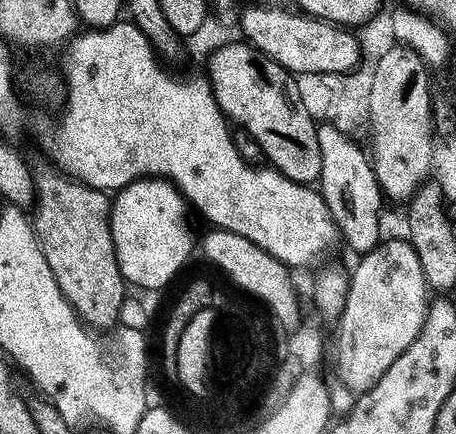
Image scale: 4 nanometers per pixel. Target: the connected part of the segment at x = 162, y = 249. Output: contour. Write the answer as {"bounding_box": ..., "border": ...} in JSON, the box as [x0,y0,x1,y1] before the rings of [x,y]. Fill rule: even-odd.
{"bounding_box":[111,177,191,289],"border":[[[149,177],[129,183],[114,194],[111,202],[111,234],[117,263],[128,286],[140,285],[143,289],[159,289],[179,273],[179,268],[191,253],[191,229],[187,226],[189,206],[182,193],[166,179]]]}

